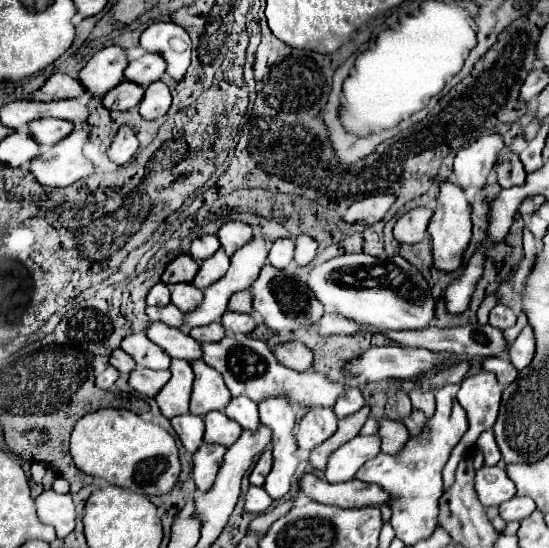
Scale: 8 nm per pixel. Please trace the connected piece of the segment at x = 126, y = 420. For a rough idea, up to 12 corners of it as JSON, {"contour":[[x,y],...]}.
{"contour":[[130,410],[82,416],[78,470],[136,494],[168,494],[176,440]]}

